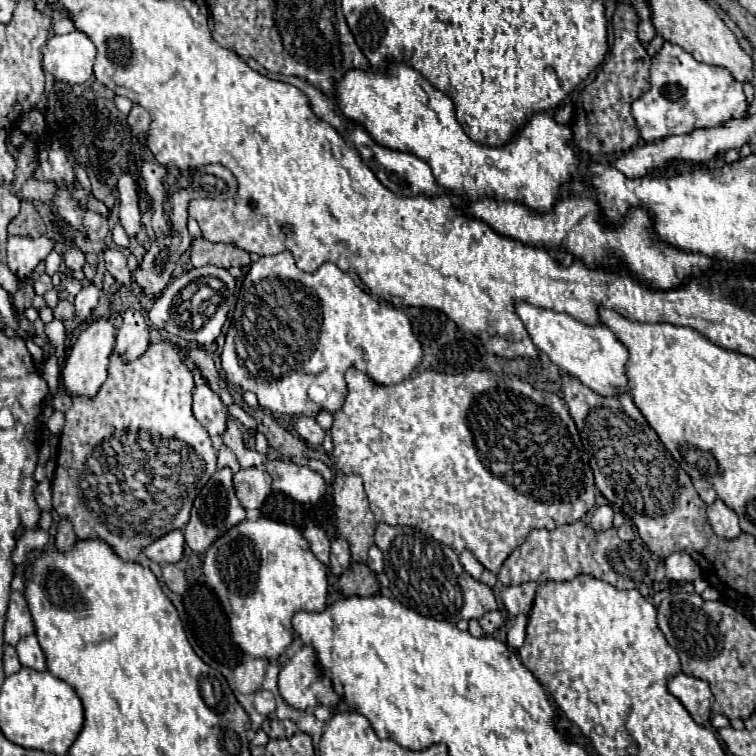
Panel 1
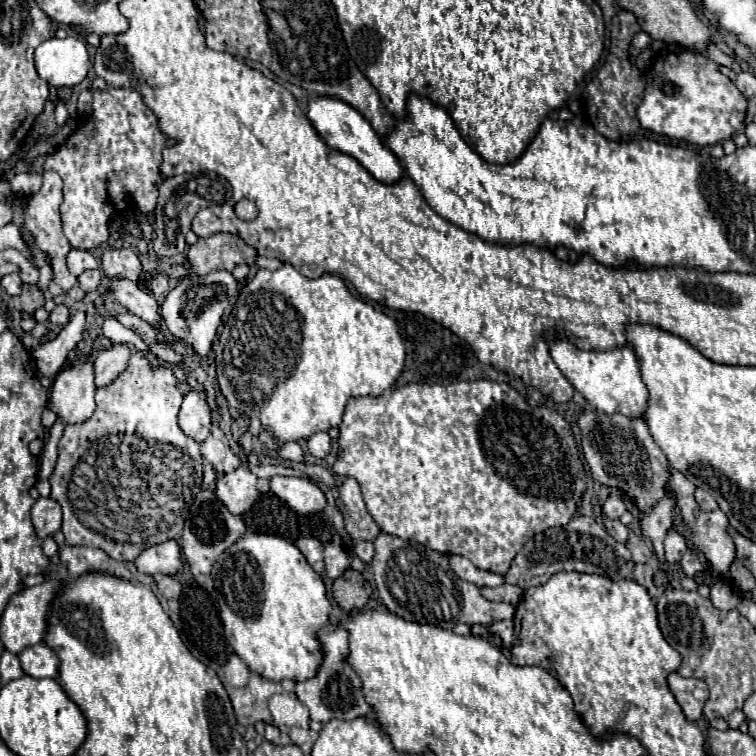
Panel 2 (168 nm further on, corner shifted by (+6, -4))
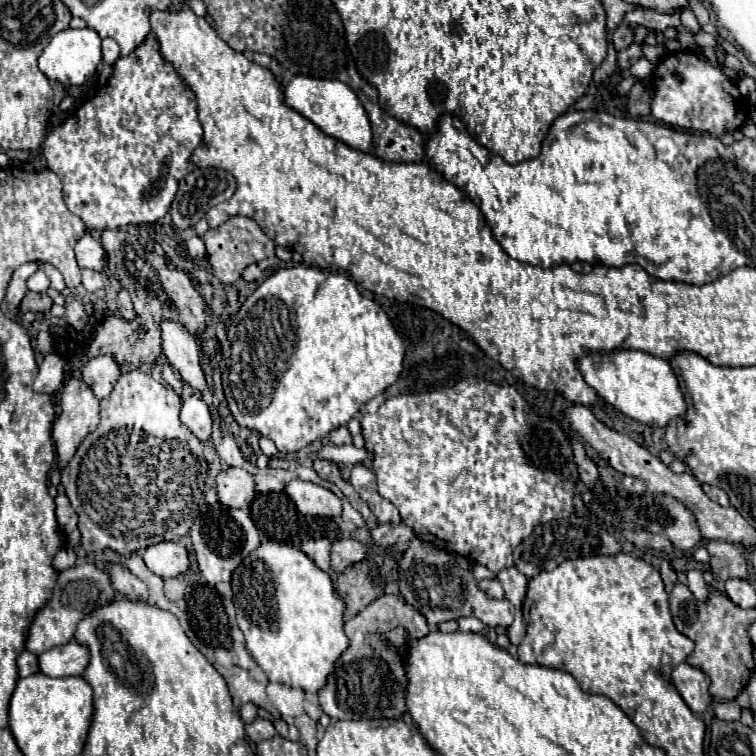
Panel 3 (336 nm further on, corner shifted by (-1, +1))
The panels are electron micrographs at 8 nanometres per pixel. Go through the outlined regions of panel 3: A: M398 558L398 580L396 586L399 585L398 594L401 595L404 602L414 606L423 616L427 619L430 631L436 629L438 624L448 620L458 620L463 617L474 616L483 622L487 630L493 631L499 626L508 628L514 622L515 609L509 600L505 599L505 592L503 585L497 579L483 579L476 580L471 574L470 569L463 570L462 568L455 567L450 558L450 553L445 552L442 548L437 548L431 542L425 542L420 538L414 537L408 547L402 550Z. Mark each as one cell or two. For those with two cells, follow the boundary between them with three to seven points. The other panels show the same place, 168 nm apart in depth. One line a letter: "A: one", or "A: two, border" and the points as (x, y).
A: two, border (478, 581), (478, 586), (490, 597), (504, 599)

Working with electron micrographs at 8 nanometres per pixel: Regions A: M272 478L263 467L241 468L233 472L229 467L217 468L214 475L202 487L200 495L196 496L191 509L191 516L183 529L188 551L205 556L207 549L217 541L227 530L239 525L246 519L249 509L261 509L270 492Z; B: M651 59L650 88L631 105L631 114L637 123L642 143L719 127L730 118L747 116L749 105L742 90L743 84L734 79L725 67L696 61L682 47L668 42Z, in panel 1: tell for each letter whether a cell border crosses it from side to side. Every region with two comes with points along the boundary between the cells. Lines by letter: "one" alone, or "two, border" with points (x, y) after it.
A: two, border (233, 472), (232, 484), (235, 497), (245, 511)
B: one

